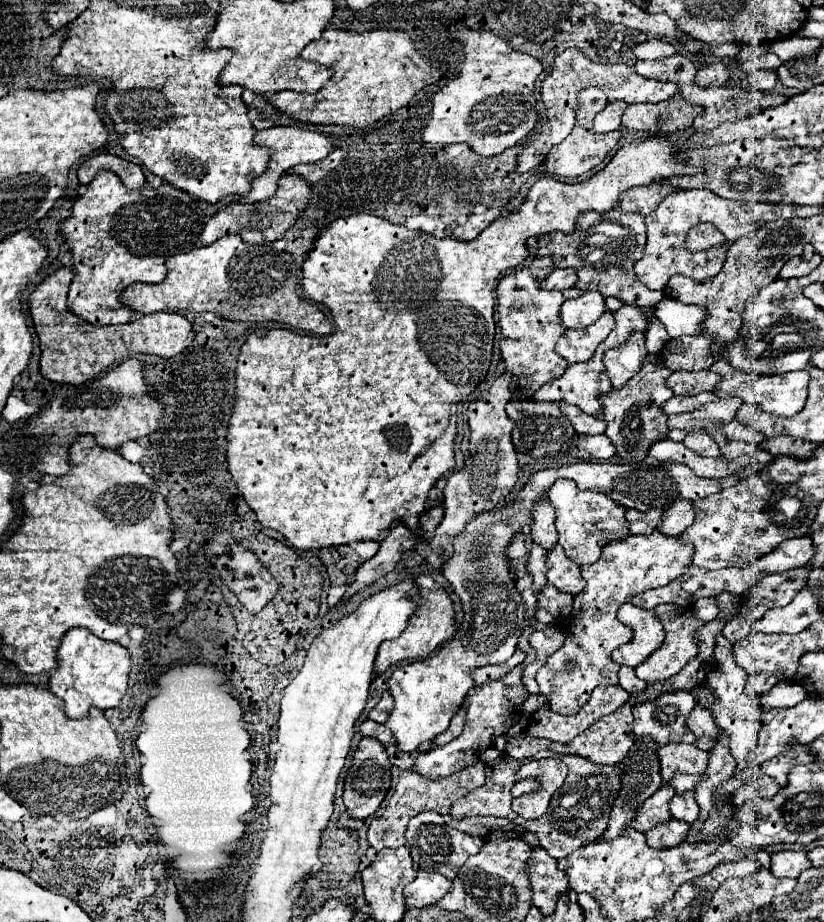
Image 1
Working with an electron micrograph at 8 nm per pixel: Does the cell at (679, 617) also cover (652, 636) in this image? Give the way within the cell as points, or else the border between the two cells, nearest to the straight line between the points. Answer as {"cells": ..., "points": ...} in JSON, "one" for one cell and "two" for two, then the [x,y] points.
{"cells":"two","points":[[635,668],[657,650],[665,639],[663,625],[656,617],[654,609]]}

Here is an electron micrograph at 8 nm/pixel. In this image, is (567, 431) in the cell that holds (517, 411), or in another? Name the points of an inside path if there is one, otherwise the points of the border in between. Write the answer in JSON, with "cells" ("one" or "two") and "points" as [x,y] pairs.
{"cells":"one","points":[[543,421]]}

